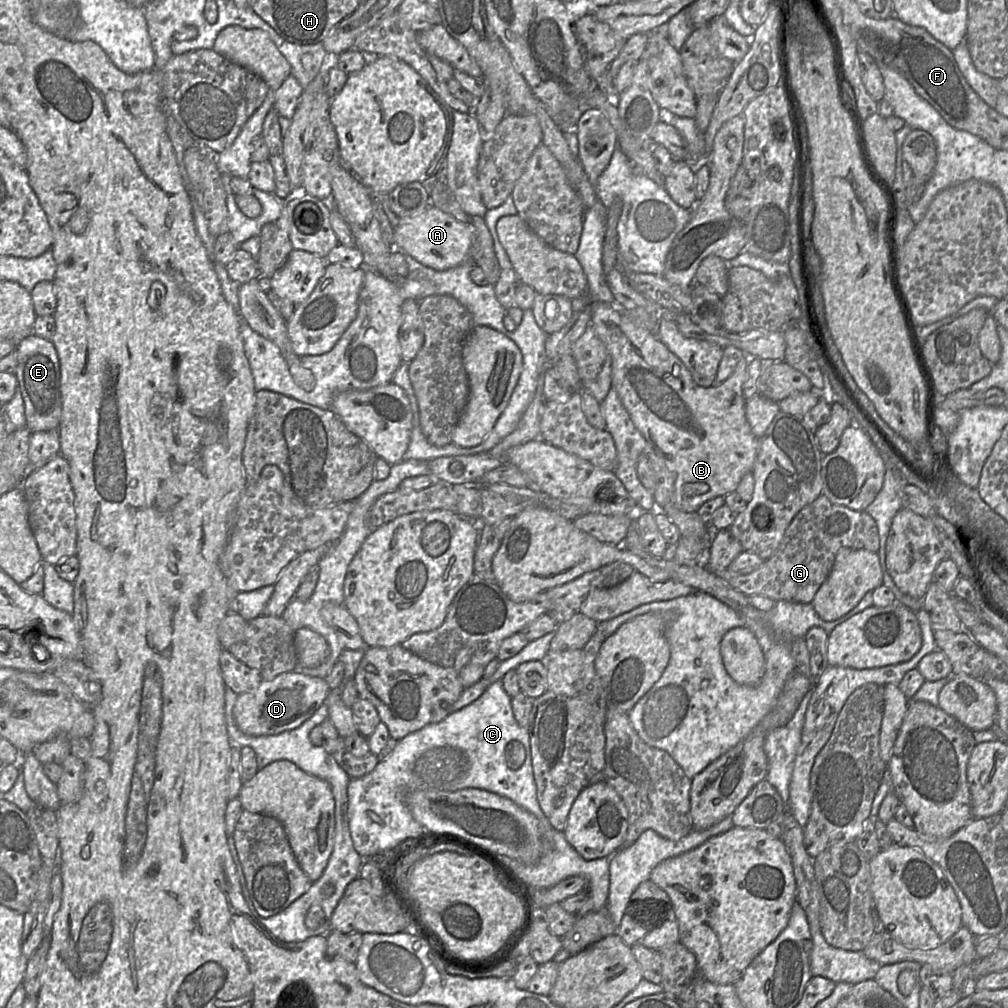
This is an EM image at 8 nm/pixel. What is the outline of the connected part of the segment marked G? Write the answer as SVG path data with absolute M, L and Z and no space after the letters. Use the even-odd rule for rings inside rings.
M821 494L797 513L776 552L757 570L746 575L731 574L727 569L713 572L746 596L760 595L774 601L811 603L829 575L841 548L877 552L879 546L878 526L872 516L866 511L856 511L835 504Z

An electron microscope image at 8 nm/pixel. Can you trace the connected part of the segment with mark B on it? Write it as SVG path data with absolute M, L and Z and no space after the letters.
M589 303L591 323L612 358L612 382L635 427L675 473L674 504L684 512L697 512L702 504L736 491L742 477L752 471L759 438L754 436L746 417L743 396L750 356L745 355L731 376L719 385L697 385L680 359L649 330L628 319L610 303Z

